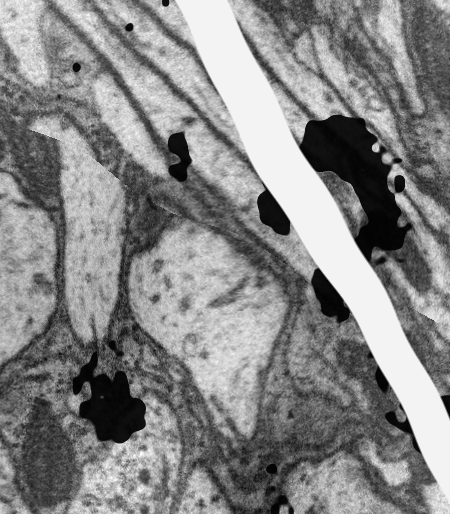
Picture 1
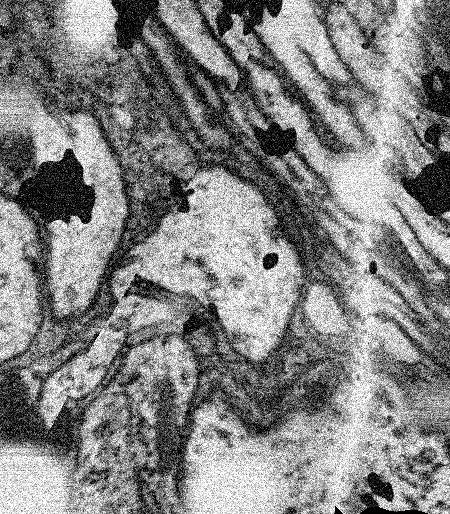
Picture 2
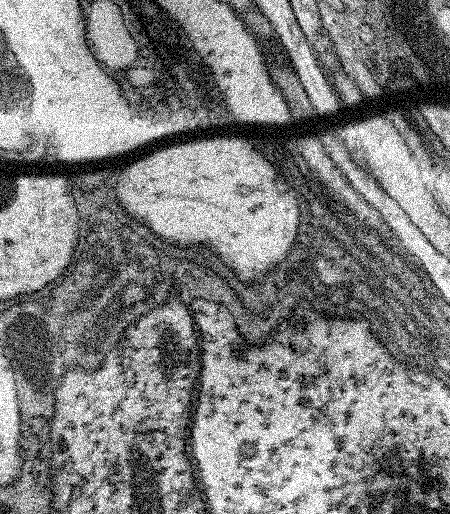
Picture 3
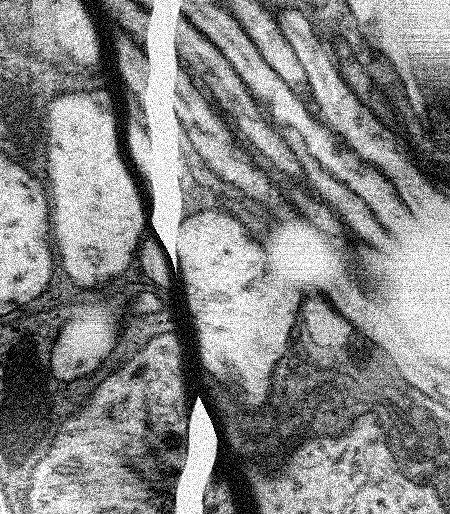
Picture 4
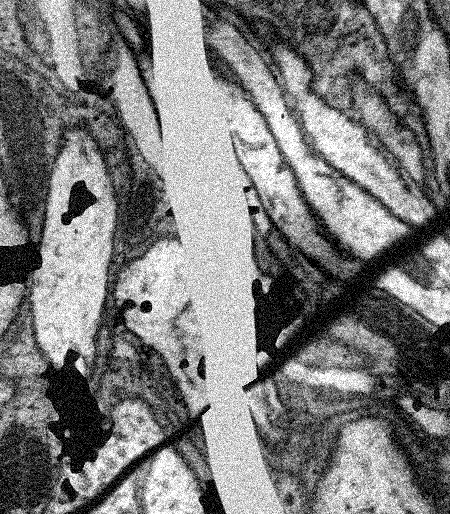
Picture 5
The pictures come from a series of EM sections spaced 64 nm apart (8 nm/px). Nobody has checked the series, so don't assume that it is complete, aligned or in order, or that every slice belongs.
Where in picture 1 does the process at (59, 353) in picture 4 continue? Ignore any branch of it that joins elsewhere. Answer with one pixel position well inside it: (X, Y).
(75, 400)

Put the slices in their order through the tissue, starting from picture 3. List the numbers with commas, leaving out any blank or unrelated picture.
3, 2, 4, 1, 5

